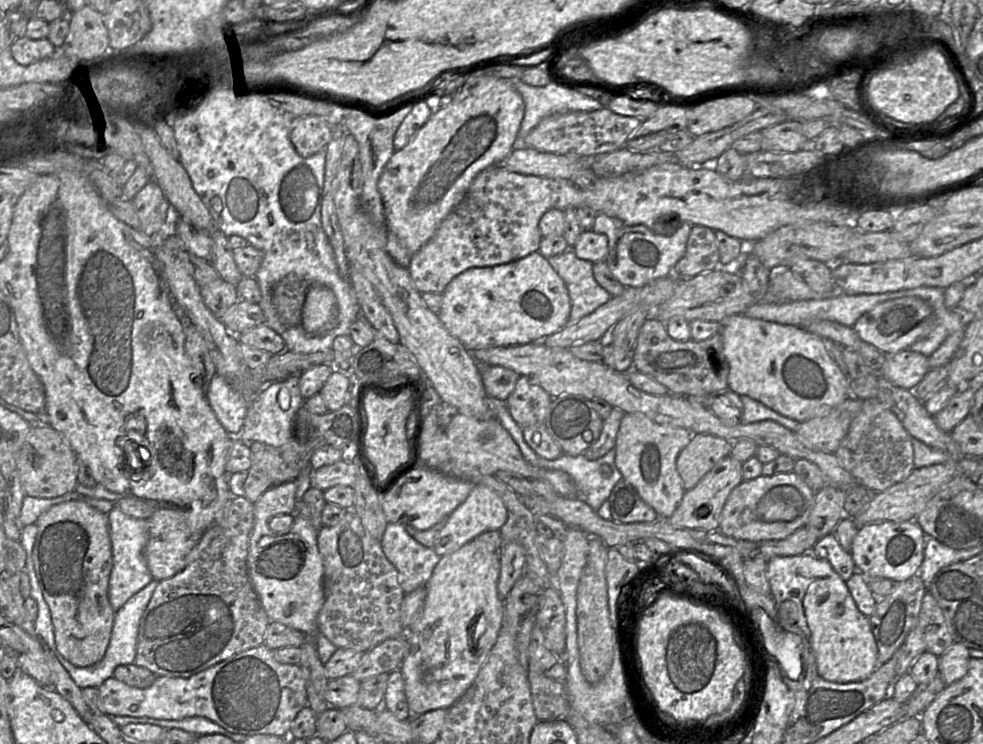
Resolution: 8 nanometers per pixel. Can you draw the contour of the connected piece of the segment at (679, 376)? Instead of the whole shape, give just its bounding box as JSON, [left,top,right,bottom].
[632,319,729,395]

